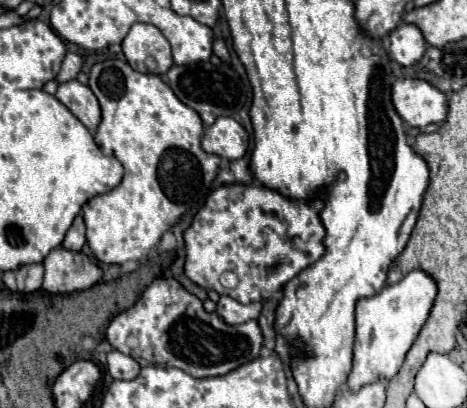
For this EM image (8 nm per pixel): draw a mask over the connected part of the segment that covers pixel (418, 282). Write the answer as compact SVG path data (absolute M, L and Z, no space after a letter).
M412 270L400 282L382 288L376 296L358 300L355 309L355 338L348 390L358 392L372 382L388 382L404 362L406 352L426 322L436 298L436 282L422 270Z

